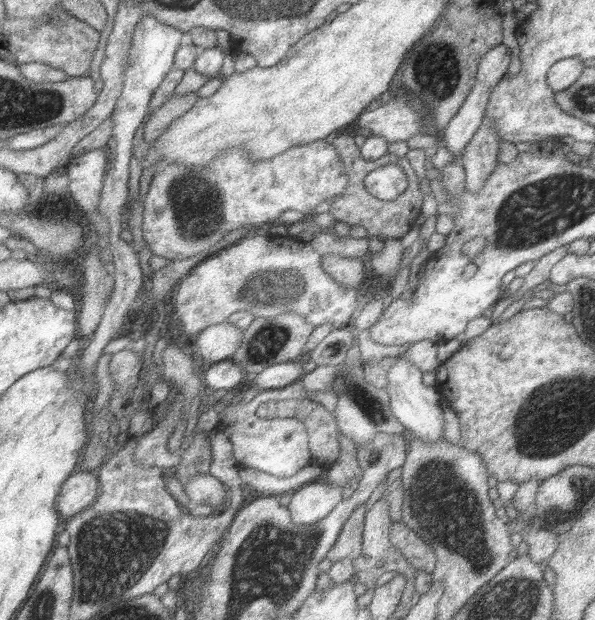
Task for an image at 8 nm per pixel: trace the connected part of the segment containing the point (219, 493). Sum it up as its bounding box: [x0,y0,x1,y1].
[185,474,231,514]

